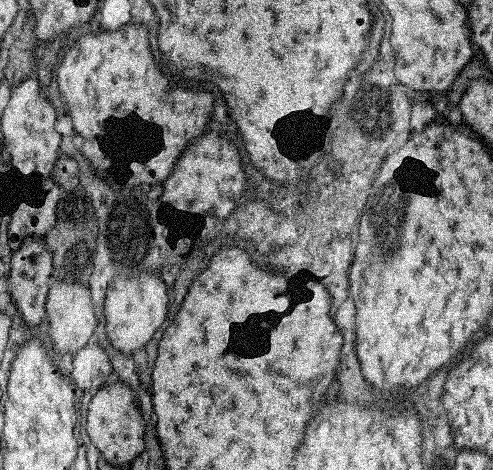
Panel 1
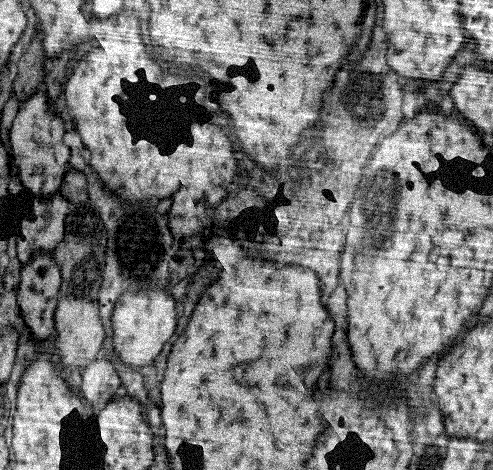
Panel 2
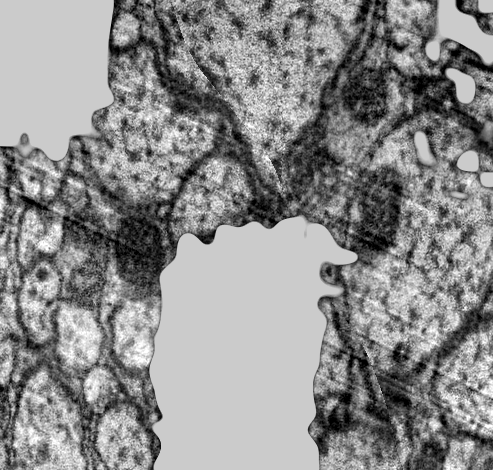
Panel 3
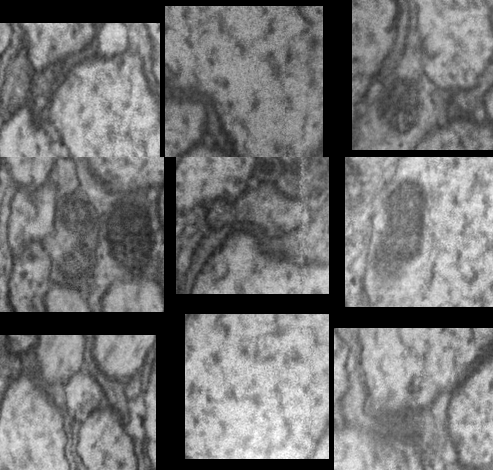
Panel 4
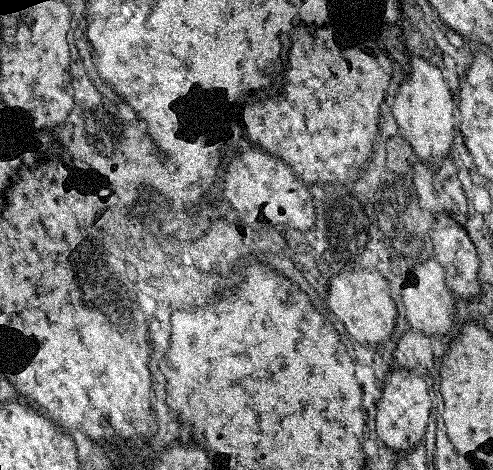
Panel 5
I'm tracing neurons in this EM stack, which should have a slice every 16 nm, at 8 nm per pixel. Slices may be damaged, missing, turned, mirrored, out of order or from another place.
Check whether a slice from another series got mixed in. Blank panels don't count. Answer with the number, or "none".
none

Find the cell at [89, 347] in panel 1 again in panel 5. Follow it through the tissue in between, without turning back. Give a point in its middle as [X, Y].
[412, 351]

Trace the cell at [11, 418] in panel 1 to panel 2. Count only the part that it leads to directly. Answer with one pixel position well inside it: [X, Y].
[49, 413]

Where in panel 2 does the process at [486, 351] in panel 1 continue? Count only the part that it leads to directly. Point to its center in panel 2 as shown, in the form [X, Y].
[478, 384]

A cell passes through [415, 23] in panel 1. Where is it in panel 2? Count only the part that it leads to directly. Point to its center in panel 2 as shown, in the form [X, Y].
[423, 34]

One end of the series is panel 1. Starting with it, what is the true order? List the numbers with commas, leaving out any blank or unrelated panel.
1, 2, 3, 4, 5

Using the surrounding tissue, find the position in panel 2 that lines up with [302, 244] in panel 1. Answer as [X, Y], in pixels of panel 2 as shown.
[293, 231]

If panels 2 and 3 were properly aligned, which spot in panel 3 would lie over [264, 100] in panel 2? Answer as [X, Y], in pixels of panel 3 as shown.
[264, 97]

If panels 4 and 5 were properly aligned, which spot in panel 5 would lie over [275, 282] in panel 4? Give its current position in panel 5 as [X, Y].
[230, 317]

